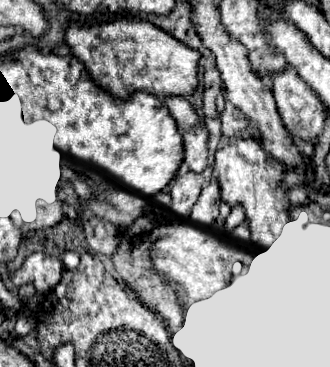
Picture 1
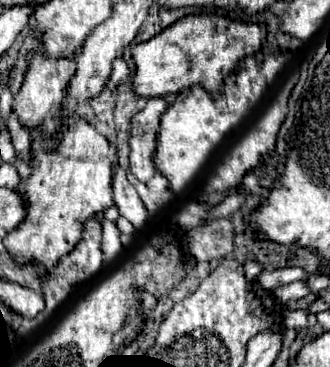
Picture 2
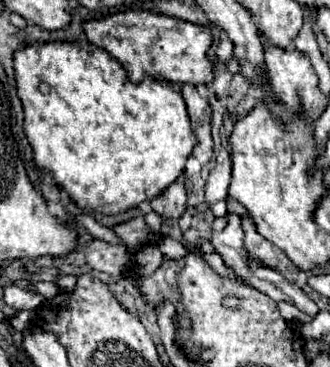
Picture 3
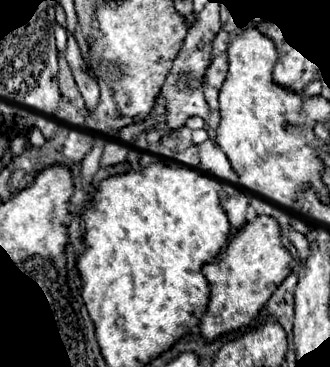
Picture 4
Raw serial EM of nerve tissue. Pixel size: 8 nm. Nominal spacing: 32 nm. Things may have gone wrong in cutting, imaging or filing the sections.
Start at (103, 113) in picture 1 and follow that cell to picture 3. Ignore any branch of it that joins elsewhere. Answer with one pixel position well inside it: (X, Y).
(116, 143)

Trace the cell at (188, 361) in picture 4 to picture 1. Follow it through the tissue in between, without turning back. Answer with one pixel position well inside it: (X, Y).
(2, 4)

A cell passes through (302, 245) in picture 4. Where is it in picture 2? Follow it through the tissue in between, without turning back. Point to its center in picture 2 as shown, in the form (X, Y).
(120, 73)

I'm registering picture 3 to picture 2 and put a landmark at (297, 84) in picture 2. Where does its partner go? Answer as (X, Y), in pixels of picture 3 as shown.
(15, 99)

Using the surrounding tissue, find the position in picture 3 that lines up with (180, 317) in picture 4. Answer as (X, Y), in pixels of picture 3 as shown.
(84, 59)

